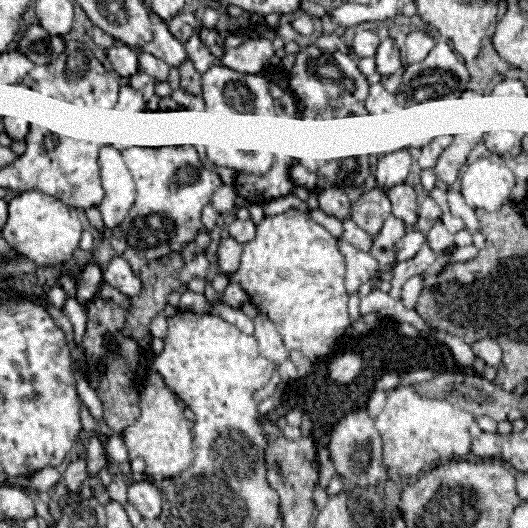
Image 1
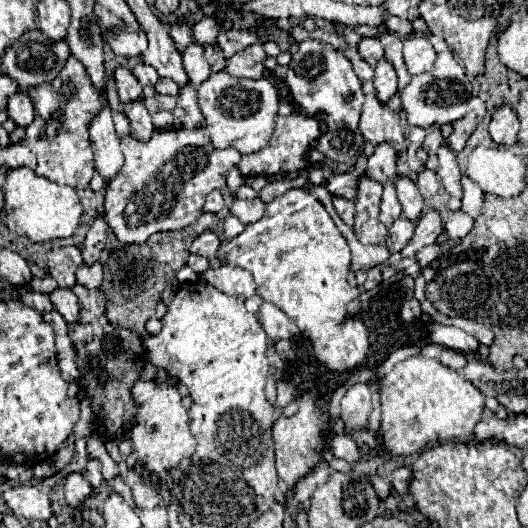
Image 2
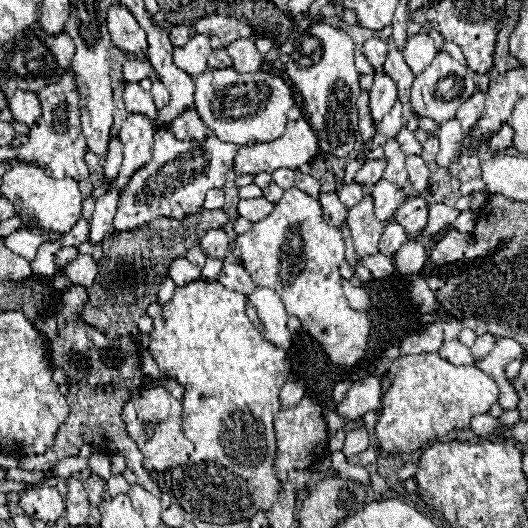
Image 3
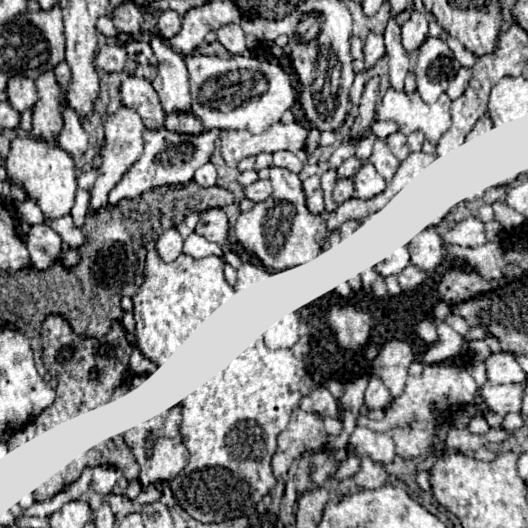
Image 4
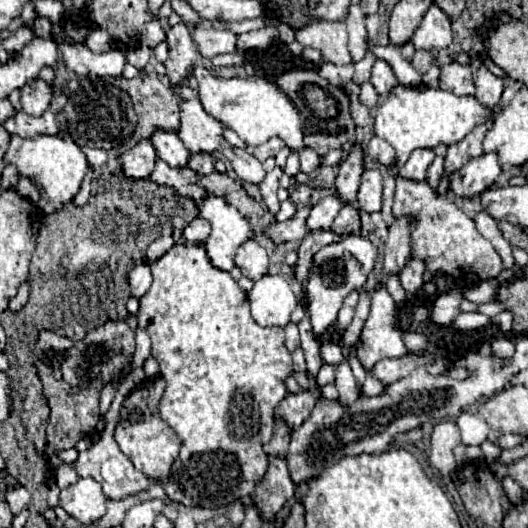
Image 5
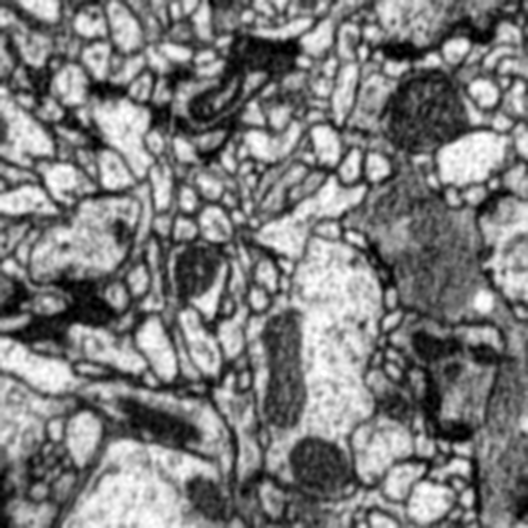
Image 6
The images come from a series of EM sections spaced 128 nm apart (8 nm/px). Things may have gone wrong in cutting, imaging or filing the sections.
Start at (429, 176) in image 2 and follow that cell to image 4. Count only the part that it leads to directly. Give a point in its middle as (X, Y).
(399, 144)

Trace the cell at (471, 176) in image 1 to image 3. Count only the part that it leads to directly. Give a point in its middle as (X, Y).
(518, 177)

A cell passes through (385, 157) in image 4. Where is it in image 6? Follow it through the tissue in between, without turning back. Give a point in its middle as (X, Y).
(96, 238)

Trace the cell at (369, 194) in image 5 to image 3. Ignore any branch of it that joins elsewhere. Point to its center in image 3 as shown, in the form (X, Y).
(386, 196)

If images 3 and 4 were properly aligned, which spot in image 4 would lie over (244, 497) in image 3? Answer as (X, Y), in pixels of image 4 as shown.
(246, 500)

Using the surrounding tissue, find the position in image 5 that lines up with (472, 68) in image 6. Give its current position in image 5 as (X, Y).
(55, 68)

